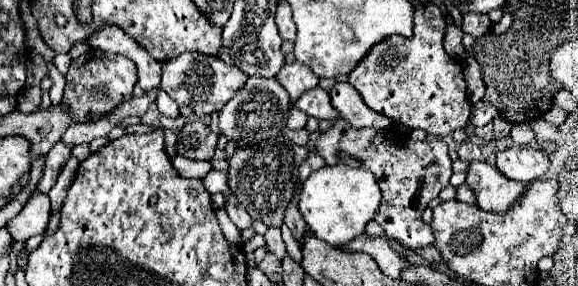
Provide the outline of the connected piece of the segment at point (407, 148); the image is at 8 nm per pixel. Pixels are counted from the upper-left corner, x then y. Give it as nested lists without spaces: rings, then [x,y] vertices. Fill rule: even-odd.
[[[338,117],[330,131],[321,133],[316,149],[328,165],[344,163],[348,167],[362,167],[374,173],[382,191],[382,205],[380,213],[376,215],[376,223],[382,225],[388,239],[398,241],[410,251],[434,245],[432,227],[426,225],[420,215],[428,203],[448,185],[452,175],[448,147],[442,139],[414,141],[410,137],[404,139],[404,135],[396,129],[352,129],[344,119]]]

